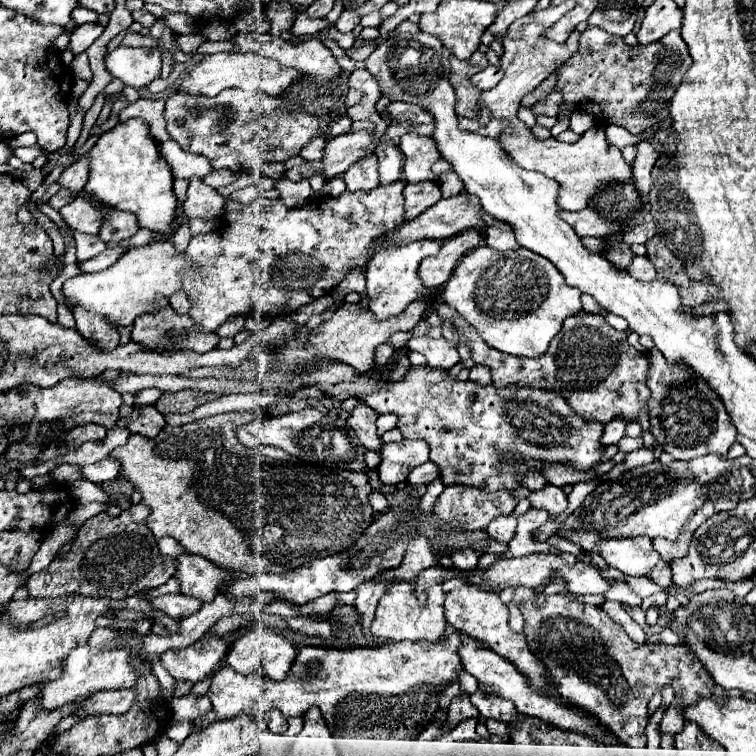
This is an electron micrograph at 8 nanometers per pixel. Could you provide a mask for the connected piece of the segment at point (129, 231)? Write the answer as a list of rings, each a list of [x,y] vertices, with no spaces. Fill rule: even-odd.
[[[112,210],[112,214],[104,216],[104,224],[100,228],[100,238],[108,242],[124,242],[138,232],[138,220],[130,212]]]

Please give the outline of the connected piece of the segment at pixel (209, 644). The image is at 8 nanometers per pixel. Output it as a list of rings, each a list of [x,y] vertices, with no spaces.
[[[204,636],[196,644],[190,644],[182,650],[168,650],[164,652],[162,666],[174,676],[176,680],[188,680],[192,684],[212,676],[228,652],[228,642],[216,636]]]

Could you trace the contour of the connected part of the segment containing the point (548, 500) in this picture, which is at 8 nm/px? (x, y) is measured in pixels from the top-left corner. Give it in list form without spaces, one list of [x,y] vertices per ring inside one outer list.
[[[546,484],[542,490],[530,492],[528,500],[530,500],[530,504],[534,508],[546,508],[550,512],[550,516],[562,514],[566,510],[566,506],[568,506],[564,490],[558,488],[558,486],[552,486],[552,484]]]

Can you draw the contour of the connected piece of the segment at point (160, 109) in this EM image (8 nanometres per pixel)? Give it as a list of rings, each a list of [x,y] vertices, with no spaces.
[[[140,98],[120,112],[120,122],[126,122],[130,118],[144,118],[150,124],[150,134],[158,142],[166,142],[170,140],[170,136],[166,132],[166,122],[162,114],[164,114],[164,100]]]

